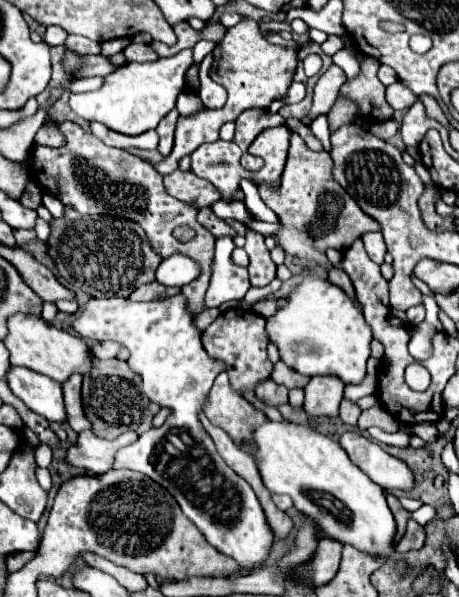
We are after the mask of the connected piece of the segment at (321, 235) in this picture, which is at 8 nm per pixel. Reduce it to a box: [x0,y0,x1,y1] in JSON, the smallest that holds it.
[260,133,380,301]

